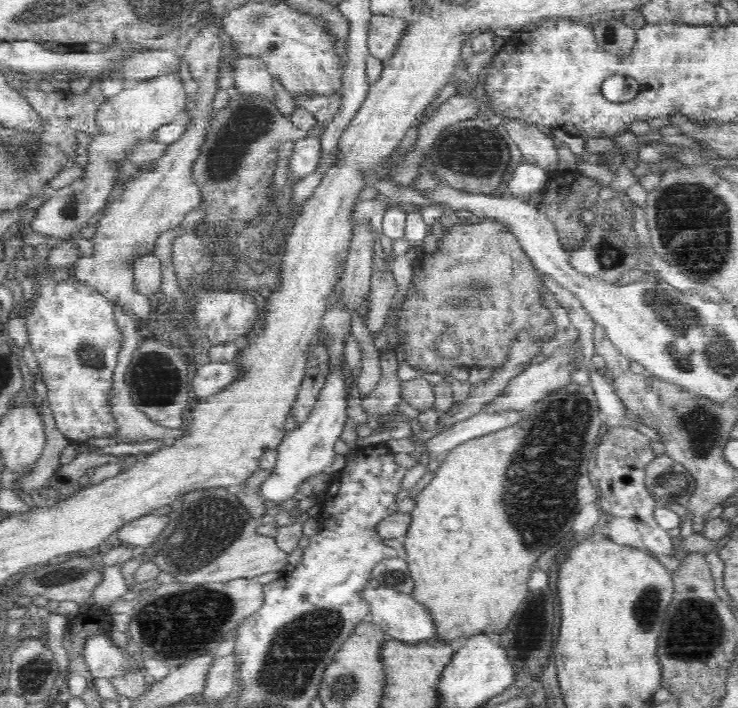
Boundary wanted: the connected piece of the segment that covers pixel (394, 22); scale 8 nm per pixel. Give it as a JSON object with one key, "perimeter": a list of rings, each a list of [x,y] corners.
{"perimeter":[[[373,14],[370,17],[367,40],[369,54],[384,62],[394,56],[396,47],[406,33],[410,21],[406,18]]]}

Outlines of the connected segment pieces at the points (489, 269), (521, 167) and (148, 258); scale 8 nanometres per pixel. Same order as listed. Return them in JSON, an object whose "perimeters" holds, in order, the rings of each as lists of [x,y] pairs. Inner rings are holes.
{"perimeters":[[[[485,219],[480,224],[464,224],[459,226],[452,226],[445,230],[445,234],[442,239],[437,240],[437,249],[433,253],[420,254],[418,258],[412,264],[413,277],[409,284],[408,292],[405,296],[404,303],[399,310],[398,319],[396,323],[396,334],[399,336],[398,348],[402,350],[404,354],[404,360],[413,366],[416,370],[425,370],[426,372],[437,372],[438,374],[451,375],[454,368],[484,368],[485,366],[495,369],[497,366],[503,364],[508,358],[508,351],[510,350],[511,342],[515,341],[515,338],[520,333],[526,332],[528,336],[532,337],[532,341],[538,340],[550,340],[550,336],[554,334],[556,330],[556,324],[552,320],[552,314],[542,306],[540,298],[538,298],[538,292],[544,290],[542,282],[538,280],[538,270],[534,270],[533,262],[531,258],[518,246],[517,238],[506,229],[506,225],[502,225],[500,222],[496,222],[491,219]],[[440,336],[449,336],[452,340],[459,342],[461,346],[461,353],[455,359],[444,359],[438,354],[438,350],[435,347],[436,338]]],[[[520,162],[508,181],[508,192],[513,197],[525,199],[533,192],[540,192],[547,185],[549,174],[535,163]]],[[[146,254],[134,263],[134,285],[136,291],[144,297],[152,298],[161,293],[162,264],[158,257]]]]}

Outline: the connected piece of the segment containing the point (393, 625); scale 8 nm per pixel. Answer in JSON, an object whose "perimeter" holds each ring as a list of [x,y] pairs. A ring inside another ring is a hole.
{"perimeter":[[[385,584],[375,589],[364,588],[360,597],[364,597],[364,601],[370,605],[371,621],[392,639],[410,644],[437,639],[437,629],[432,622],[432,615],[411,595],[402,594],[393,586]]]}

